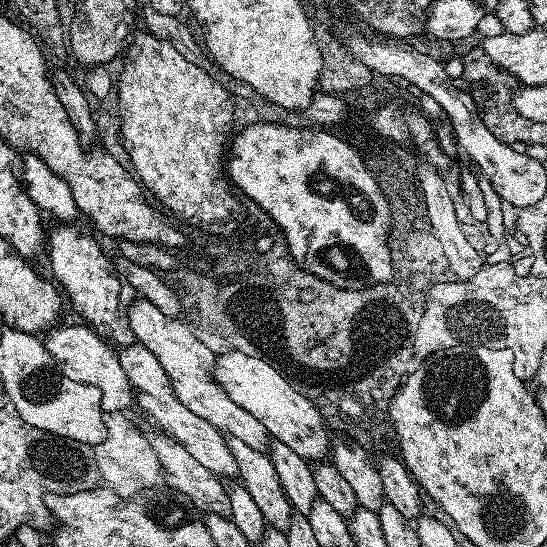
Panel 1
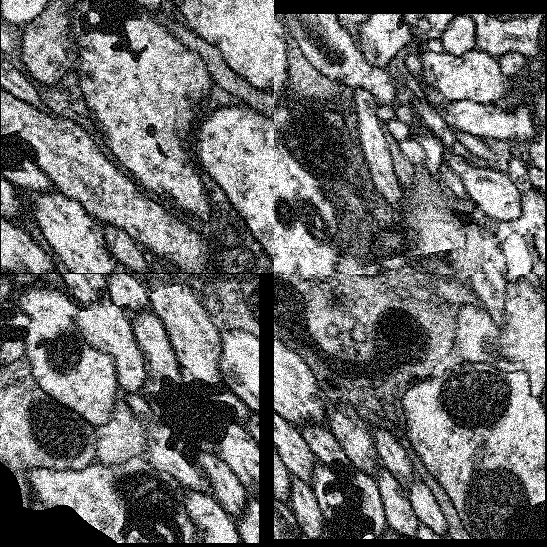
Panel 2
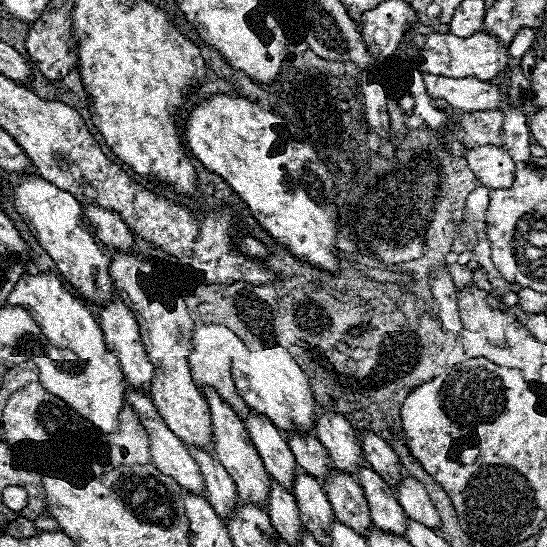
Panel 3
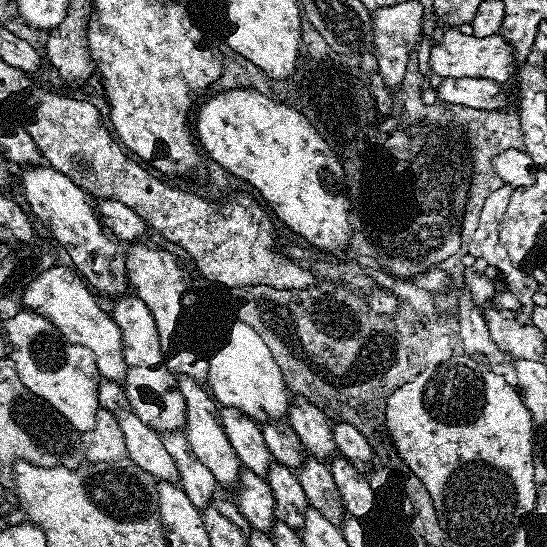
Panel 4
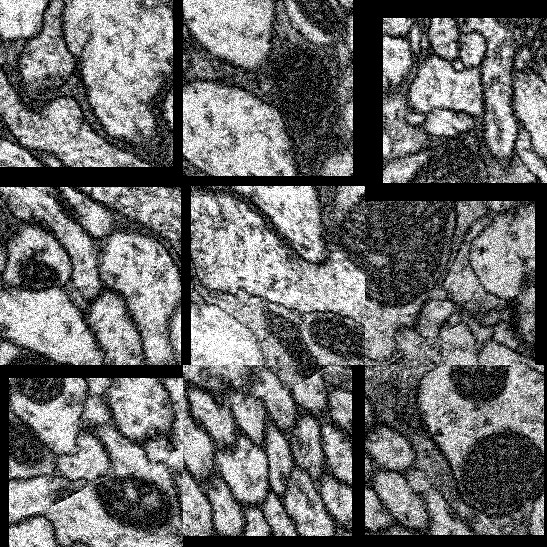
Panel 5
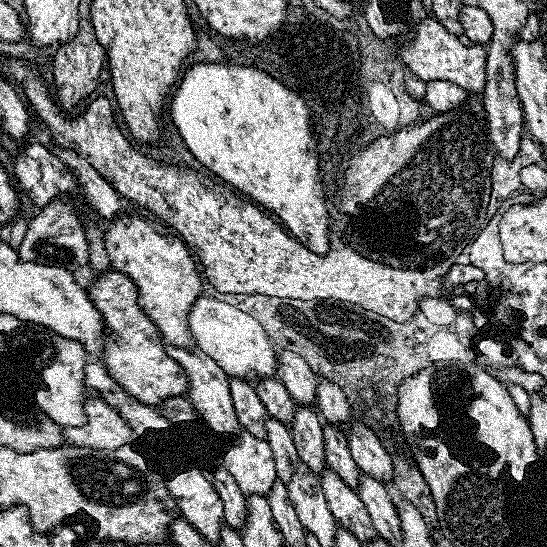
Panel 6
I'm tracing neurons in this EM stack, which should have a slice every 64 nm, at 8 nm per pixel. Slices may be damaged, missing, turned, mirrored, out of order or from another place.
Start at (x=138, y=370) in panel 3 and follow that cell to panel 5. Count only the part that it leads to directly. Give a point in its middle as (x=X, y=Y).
(x=46, y=321)

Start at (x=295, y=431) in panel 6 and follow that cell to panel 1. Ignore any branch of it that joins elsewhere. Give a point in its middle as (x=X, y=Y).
(x=366, y=530)

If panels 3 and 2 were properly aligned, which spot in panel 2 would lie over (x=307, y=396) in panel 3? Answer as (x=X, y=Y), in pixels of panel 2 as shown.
(x=305, y=379)

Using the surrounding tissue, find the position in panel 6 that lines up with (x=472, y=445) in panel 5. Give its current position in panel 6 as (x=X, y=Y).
(x=449, y=482)

